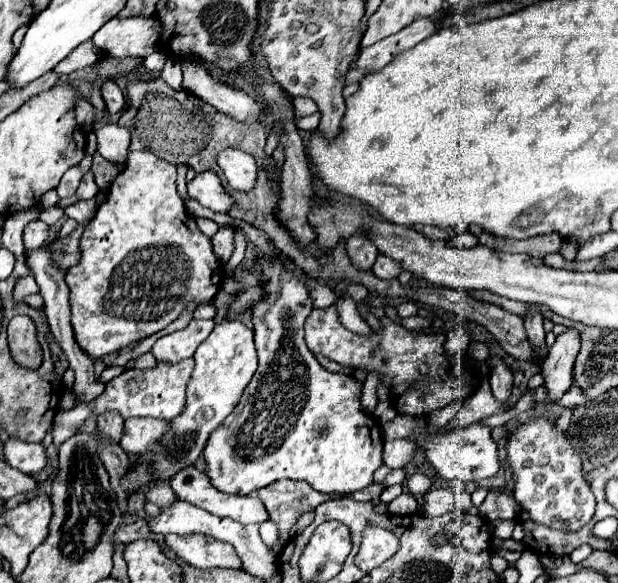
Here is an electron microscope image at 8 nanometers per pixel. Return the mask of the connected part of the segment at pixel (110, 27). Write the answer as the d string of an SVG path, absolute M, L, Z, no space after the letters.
M133 16L133 18L113 18L103 24L93 36L93 44L111 56L127 58L147 58L159 48L159 20L157 16Z

